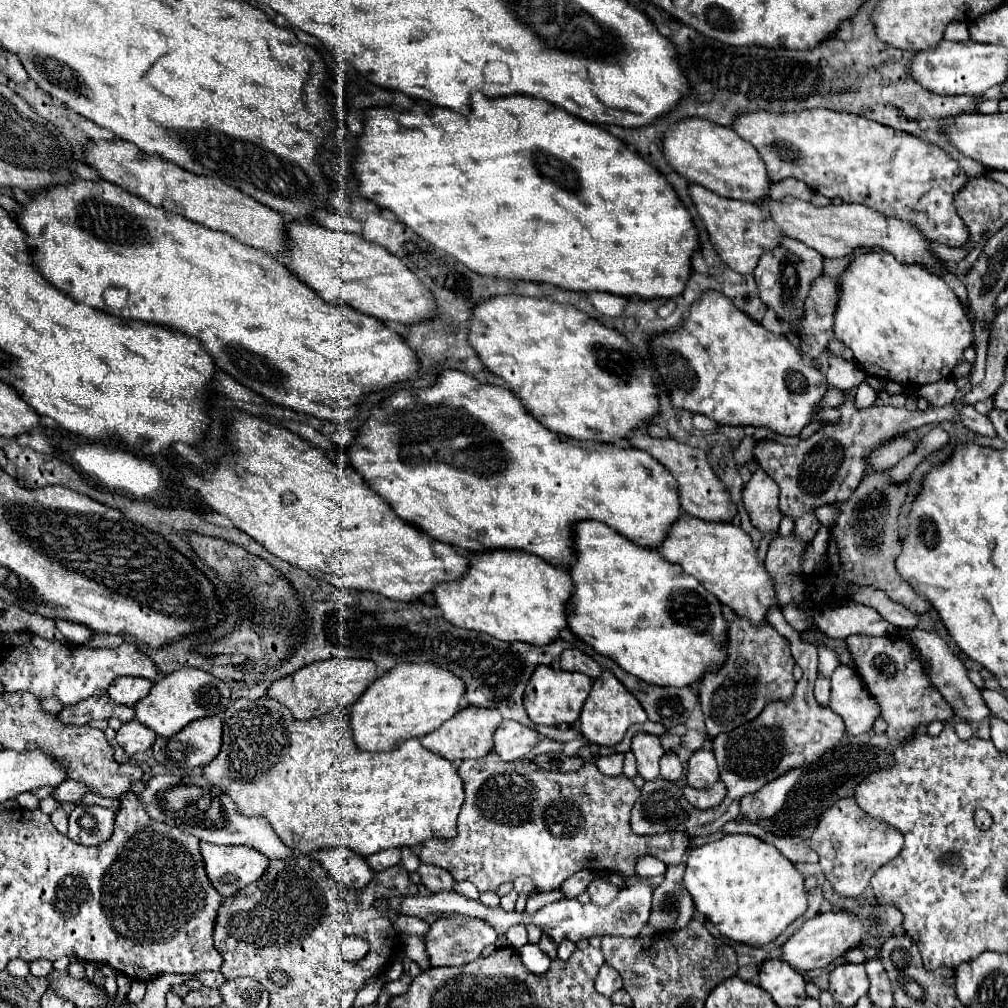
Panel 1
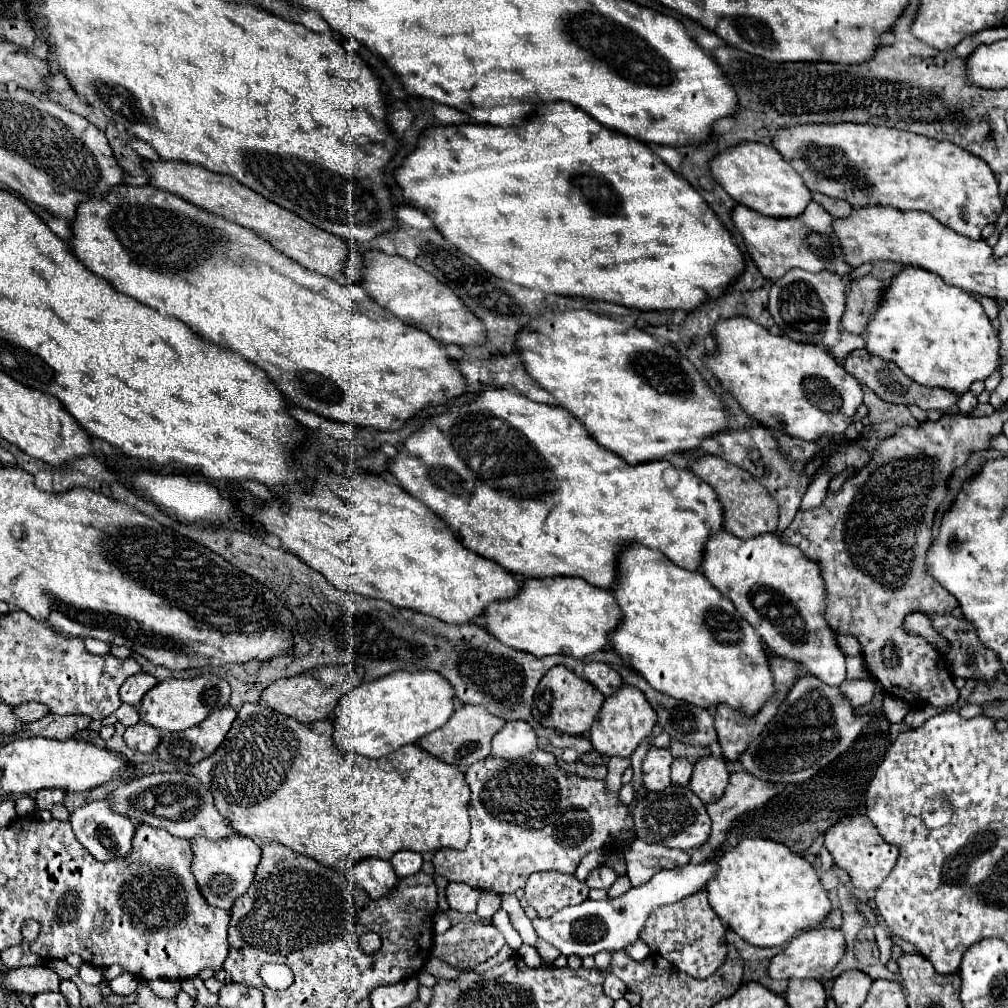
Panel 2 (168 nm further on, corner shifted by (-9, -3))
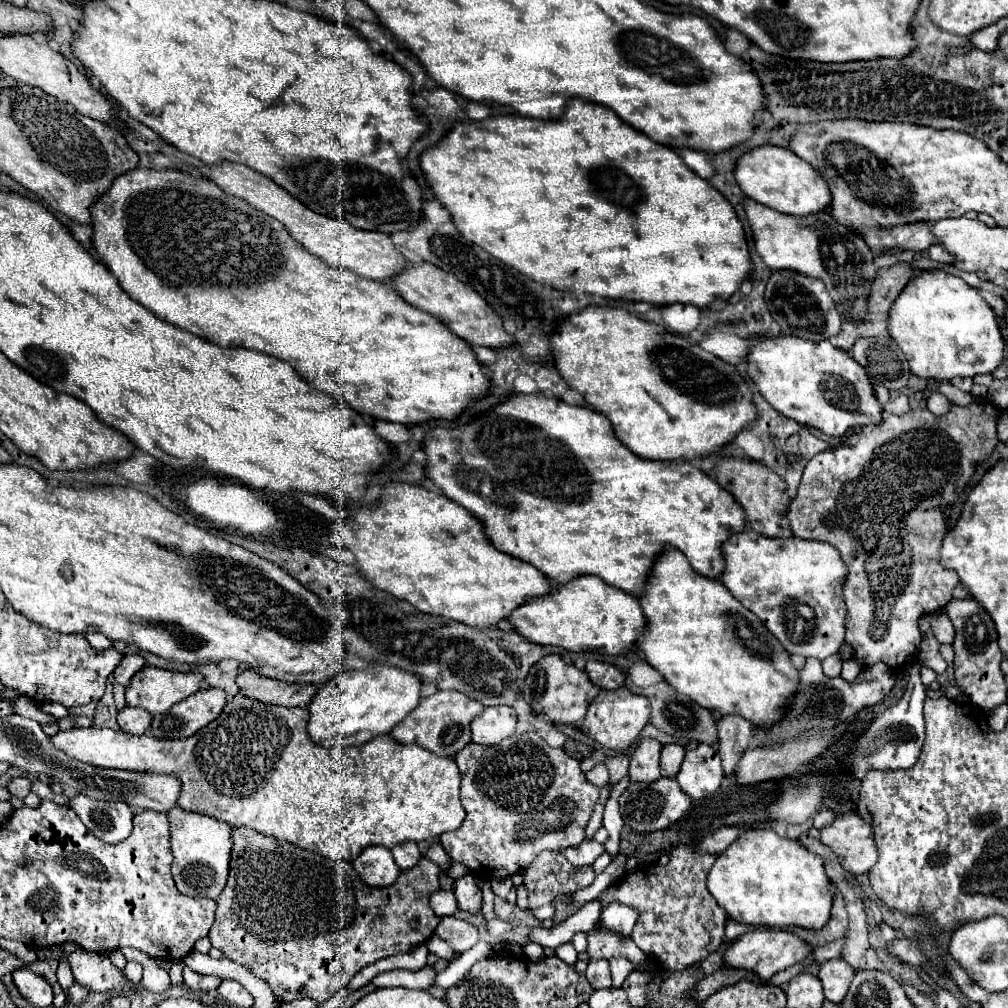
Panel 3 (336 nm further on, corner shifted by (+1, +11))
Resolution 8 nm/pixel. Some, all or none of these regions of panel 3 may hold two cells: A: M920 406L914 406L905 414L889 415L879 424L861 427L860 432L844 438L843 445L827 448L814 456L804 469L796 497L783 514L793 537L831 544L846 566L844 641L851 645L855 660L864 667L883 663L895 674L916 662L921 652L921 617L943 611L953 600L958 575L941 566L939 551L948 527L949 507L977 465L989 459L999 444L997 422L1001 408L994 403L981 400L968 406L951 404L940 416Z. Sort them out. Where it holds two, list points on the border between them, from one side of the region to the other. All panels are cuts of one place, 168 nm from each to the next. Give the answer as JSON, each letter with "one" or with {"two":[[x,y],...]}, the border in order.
{"A":"one"}

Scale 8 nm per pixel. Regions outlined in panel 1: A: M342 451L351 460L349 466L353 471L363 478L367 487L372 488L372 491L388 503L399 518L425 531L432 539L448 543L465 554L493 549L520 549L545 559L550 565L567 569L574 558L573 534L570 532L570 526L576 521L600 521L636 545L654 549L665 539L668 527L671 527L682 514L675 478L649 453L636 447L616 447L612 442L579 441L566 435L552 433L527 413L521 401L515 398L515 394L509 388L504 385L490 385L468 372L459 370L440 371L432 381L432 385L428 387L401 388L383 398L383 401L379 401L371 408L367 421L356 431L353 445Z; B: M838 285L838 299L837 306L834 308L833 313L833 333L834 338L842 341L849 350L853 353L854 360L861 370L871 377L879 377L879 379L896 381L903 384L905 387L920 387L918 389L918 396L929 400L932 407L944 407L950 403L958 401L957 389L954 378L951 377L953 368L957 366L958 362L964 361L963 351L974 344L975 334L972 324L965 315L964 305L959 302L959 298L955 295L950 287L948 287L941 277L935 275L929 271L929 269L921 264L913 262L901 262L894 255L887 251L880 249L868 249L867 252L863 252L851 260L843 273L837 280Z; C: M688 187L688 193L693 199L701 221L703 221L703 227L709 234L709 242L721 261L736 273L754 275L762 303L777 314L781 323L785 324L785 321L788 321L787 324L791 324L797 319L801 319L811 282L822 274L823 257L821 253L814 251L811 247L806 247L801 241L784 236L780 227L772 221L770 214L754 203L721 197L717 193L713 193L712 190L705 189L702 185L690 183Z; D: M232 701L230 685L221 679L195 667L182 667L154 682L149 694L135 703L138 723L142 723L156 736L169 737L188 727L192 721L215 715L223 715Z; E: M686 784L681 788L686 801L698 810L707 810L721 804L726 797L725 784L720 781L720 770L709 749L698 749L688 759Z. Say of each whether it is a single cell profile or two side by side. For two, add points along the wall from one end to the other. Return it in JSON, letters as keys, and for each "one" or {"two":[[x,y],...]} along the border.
{"A":"one","B":{"two":[[950,376],[924,384],[920,388]]},"C":{"two":[[784,237],[780,240],[779,244],[770,248],[757,261],[752,273]]},"D":"one","E":{"two":[[719,780],[710,786],[702,788],[686,784]]}}

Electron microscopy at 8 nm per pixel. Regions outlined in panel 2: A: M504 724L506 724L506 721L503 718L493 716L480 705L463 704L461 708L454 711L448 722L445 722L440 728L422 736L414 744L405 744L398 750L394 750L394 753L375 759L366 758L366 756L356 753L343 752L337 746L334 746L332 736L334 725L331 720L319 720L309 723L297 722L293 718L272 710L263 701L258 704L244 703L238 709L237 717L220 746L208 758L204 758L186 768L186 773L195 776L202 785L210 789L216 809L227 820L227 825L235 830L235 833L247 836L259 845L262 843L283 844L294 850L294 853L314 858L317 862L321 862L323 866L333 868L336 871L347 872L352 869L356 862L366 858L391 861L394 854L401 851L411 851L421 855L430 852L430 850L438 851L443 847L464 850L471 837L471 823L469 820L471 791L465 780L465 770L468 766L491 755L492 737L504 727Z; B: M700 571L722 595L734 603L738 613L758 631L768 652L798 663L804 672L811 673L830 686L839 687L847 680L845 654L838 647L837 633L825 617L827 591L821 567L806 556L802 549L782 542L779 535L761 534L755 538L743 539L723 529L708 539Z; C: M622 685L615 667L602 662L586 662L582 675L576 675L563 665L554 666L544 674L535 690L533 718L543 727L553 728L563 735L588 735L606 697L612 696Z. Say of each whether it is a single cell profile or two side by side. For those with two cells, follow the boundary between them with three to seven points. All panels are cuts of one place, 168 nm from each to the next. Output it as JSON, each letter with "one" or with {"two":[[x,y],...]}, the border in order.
{"A":{"two":[[414,743],[431,755],[455,765],[464,773]]},"B":"one","C":{"two":[[581,675],[593,685],[605,697]]}}

